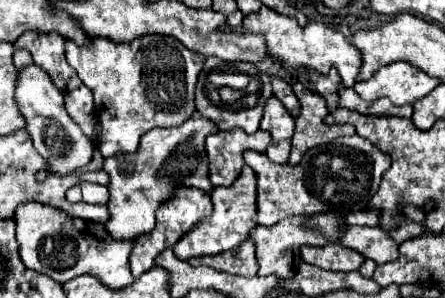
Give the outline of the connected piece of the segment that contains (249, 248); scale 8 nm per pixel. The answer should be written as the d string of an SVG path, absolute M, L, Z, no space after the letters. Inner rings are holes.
M246 239L240 247L232 251L224 251L220 255L204 255L204 257L192 257L188 263L196 265L208 265L216 271L232 273L232 275L242 275L242 277L252 277L258 273L256 267L256 247L252 239Z

